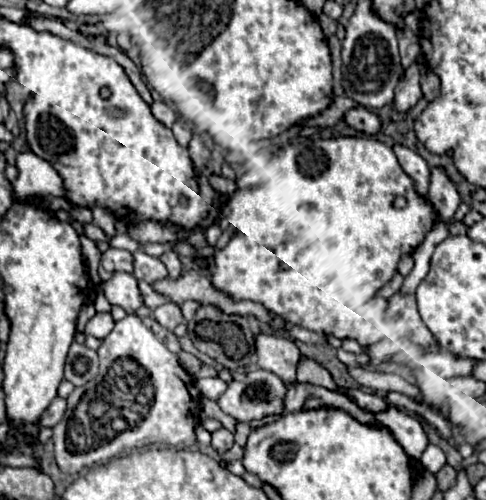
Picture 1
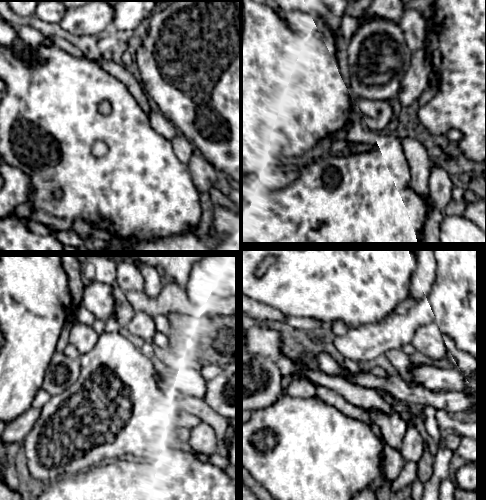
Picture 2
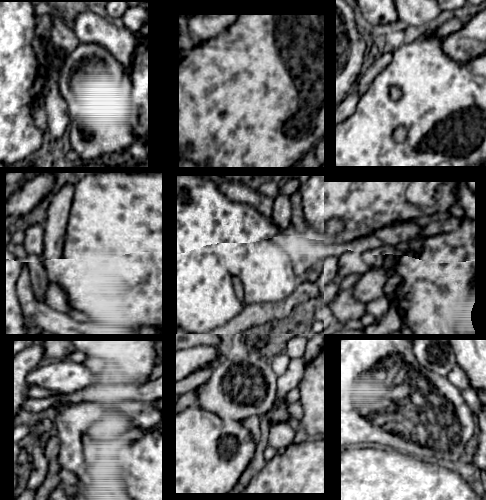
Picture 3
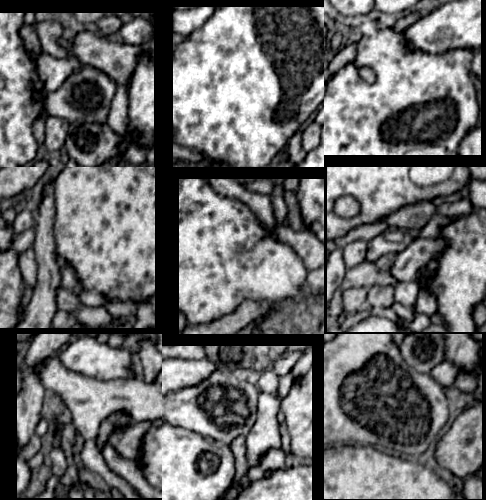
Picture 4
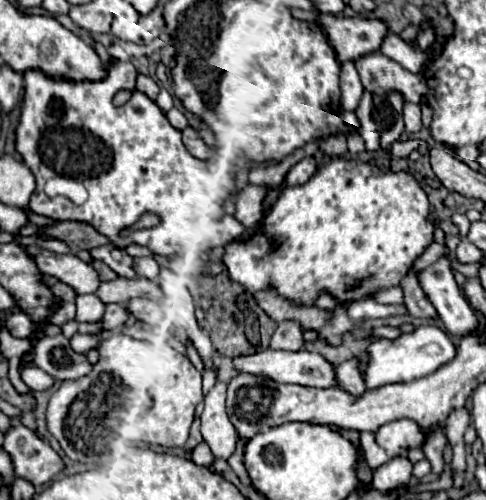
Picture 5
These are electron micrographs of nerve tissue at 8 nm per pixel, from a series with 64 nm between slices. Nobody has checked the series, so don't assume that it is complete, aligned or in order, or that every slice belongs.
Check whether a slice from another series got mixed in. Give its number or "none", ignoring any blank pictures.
none

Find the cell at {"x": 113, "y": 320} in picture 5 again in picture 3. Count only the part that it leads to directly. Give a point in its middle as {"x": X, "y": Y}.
{"x": 344, "y": 308}

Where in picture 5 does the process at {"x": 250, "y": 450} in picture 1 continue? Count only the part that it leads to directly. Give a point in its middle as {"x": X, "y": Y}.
{"x": 304, "y": 466}

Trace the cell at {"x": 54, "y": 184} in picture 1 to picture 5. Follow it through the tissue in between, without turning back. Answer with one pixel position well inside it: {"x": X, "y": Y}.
{"x": 11, "y": 219}

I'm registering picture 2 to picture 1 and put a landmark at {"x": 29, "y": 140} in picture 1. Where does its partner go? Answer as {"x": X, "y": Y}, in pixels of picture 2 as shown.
{"x": 6, "y": 147}

